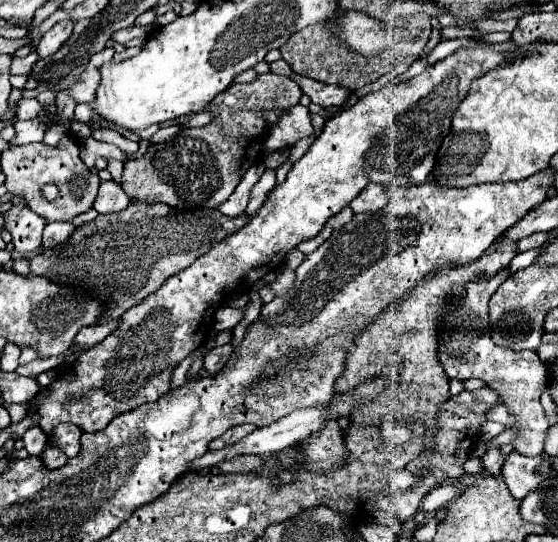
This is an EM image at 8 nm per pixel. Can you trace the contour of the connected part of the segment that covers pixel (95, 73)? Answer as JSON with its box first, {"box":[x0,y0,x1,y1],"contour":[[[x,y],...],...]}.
{"box":[71,67,101,103],"contour":[[[89,67],[81,77],[79,77],[79,81],[71,87],[71,95],[75,97],[75,101],[77,103],[91,103],[93,101],[93,97],[95,97],[95,93],[97,93],[97,85],[99,85],[99,79],[101,77],[101,73],[99,73],[99,69],[93,69],[93,67]]]}

